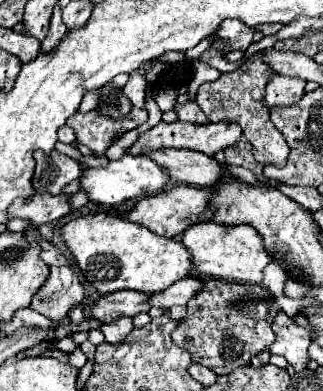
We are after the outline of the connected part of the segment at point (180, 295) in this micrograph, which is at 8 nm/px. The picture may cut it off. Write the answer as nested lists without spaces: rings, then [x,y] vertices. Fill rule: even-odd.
[[[185,277],[175,285],[171,285],[169,289],[151,295],[149,305],[159,309],[171,309],[173,305],[187,305],[187,301],[195,297],[195,289],[199,289],[199,277]]]

